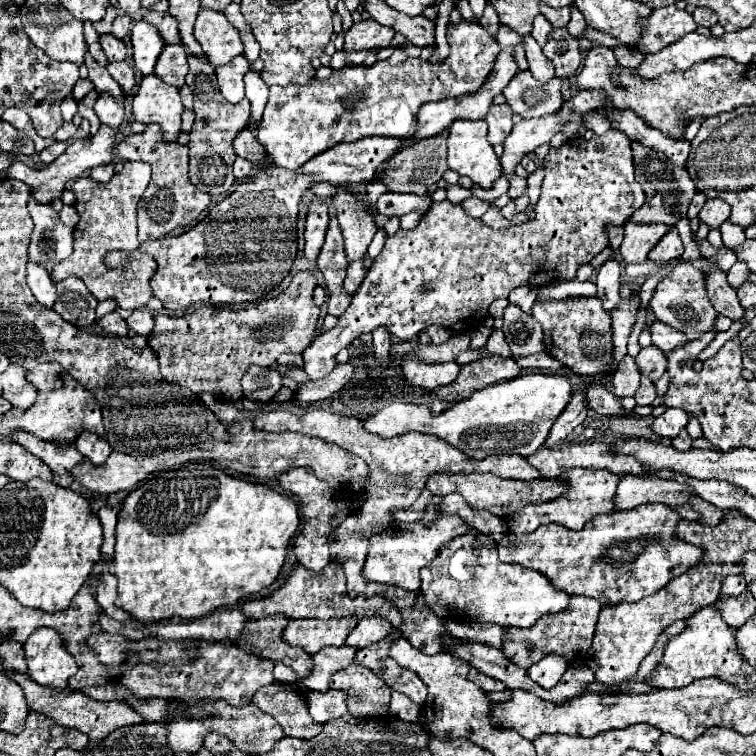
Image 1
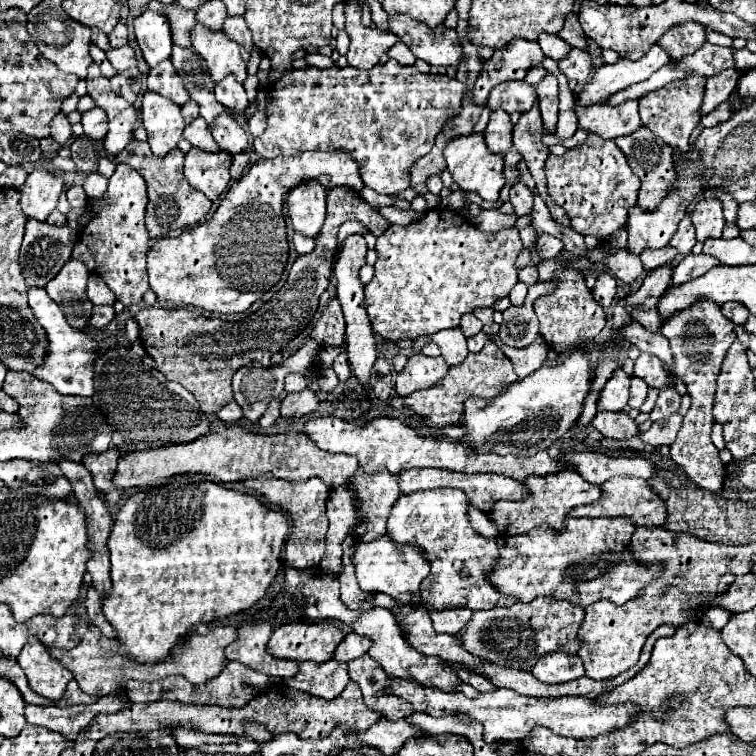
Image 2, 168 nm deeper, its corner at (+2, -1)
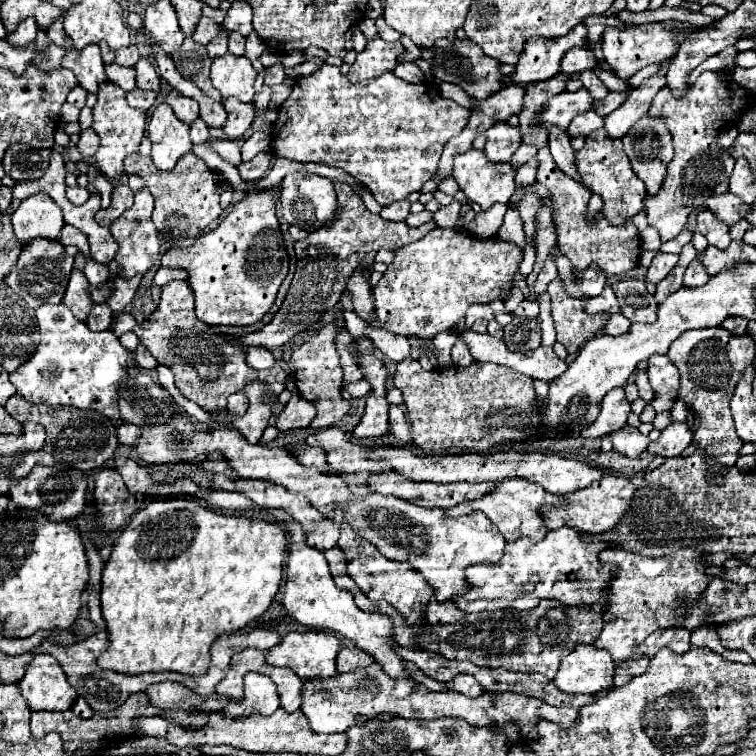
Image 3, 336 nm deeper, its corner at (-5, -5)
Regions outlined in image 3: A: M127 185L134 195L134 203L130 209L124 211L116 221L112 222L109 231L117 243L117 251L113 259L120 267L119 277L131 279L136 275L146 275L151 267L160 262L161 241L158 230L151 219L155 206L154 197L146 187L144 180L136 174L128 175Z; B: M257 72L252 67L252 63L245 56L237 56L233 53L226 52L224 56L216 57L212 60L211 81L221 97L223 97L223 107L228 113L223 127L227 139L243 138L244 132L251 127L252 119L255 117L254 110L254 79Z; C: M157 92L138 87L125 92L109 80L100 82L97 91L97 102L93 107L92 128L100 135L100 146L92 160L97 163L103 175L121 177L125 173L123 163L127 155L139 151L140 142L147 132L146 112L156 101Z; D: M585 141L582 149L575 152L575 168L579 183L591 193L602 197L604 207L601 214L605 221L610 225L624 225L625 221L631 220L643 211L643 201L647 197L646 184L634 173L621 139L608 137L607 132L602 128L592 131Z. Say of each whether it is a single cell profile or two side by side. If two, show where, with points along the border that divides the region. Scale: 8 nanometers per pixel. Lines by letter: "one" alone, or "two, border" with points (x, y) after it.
A: one
B: two, border (223, 100), (228, 96), (235, 96), (239, 100), (252, 103)
C: two, border (125, 92), (124, 99), (131, 106), (145, 112)
D: one

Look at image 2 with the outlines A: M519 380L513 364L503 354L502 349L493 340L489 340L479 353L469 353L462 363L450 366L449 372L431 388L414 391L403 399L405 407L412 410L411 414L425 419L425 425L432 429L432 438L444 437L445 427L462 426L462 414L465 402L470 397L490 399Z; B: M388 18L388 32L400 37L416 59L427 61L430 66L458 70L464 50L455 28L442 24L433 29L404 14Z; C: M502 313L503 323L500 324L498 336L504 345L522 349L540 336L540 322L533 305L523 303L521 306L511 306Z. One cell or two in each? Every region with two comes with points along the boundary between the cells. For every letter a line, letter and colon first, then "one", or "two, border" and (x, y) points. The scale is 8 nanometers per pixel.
A: one
B: one
C: one

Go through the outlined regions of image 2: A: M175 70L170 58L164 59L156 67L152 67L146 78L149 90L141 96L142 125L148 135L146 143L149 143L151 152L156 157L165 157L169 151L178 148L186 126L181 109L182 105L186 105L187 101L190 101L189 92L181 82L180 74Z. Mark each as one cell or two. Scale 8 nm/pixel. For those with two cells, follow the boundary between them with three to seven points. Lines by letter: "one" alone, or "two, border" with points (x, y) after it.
A: two, border (148, 90), (166, 96), (181, 106)

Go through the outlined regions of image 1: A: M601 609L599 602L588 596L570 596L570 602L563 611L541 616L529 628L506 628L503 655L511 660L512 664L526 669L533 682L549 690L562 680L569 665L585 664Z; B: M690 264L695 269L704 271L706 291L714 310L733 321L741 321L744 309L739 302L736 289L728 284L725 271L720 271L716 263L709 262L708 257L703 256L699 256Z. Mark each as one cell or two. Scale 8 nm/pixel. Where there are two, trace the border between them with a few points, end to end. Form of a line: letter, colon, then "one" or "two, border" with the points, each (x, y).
A: two, border (569, 664), (562, 655), (551, 652), (545, 654), (526, 669)
B: one

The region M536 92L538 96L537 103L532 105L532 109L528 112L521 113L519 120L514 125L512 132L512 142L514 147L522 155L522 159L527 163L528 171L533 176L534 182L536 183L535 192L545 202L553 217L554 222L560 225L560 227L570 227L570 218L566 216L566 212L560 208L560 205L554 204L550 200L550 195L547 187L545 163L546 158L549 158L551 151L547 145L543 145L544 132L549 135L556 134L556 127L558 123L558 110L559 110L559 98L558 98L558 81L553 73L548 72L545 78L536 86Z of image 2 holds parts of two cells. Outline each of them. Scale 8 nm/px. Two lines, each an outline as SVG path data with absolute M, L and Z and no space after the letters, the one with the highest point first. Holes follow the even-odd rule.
M548 72L545 78L536 86L536 92L544 132L554 135L556 134L559 110L558 81L556 76Z
M536 103L528 112L521 113L519 120L514 125L512 142L527 163L528 171L536 183L535 192L547 205L554 222L563 228L570 227L569 216L566 216L566 212L560 208L560 205L554 204L550 200L544 169L546 158L549 158L551 151L547 145L543 145L543 135L542 115Z

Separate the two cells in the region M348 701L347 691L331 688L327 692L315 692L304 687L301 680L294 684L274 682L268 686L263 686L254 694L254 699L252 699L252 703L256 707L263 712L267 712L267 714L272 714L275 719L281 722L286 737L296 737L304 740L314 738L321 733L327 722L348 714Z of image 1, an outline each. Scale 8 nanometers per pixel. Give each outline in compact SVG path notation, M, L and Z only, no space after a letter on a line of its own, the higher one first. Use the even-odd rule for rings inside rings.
M298 680L293 686L303 697L310 716L316 723L325 725L327 722L348 714L349 695L347 691L331 688L327 692L315 692L304 687L301 680Z
M274 682L263 686L254 694L252 703L281 722L286 737L309 740L323 731L324 724L312 720L303 697L293 684Z

